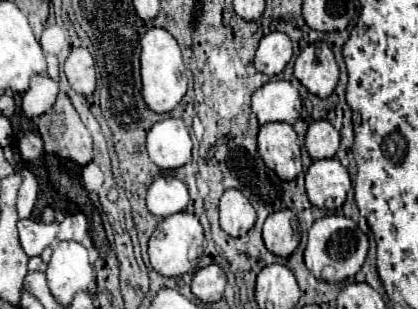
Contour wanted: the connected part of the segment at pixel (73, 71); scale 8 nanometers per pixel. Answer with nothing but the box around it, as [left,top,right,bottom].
[64,47,96,97]

